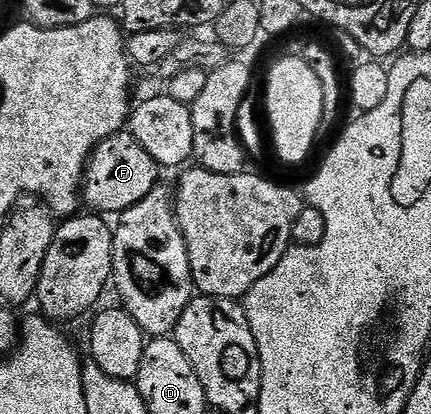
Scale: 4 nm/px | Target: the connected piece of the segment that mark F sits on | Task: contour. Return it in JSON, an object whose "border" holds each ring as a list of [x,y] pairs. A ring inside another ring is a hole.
{"border":[[[128,132],[113,134],[93,149],[89,165],[85,167],[83,202],[90,211],[101,216],[120,215],[121,211],[139,204],[159,184],[159,167],[147,148]]]}

